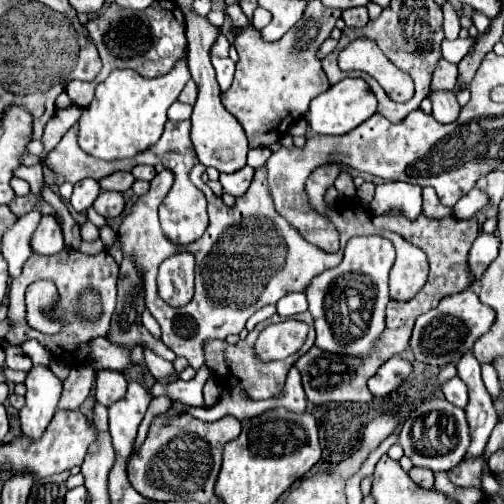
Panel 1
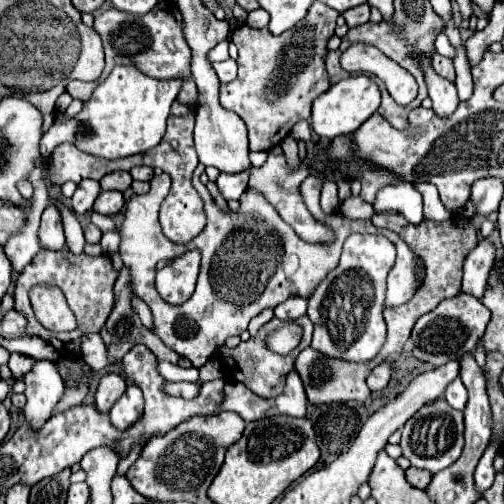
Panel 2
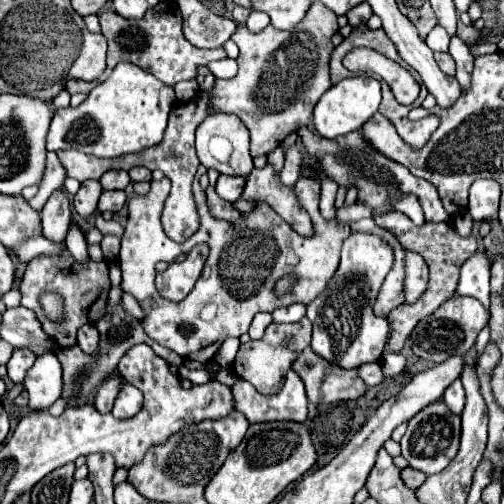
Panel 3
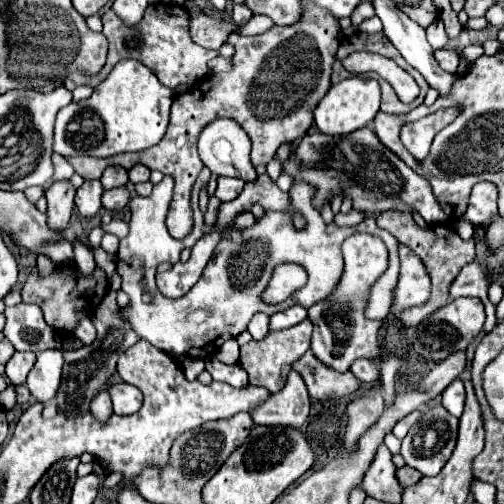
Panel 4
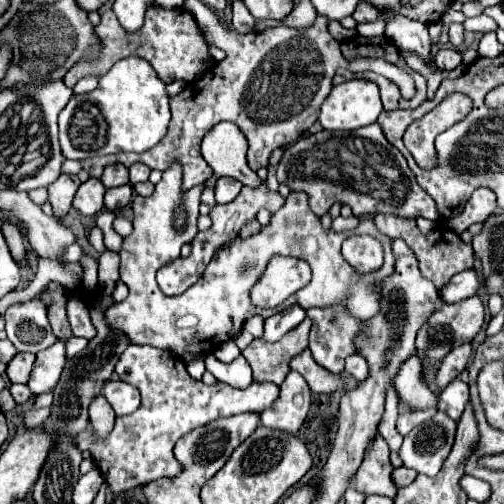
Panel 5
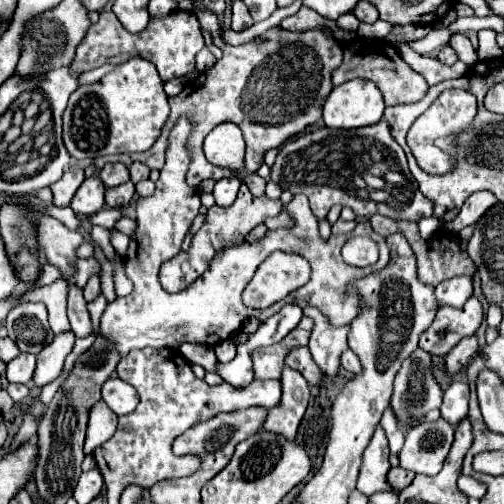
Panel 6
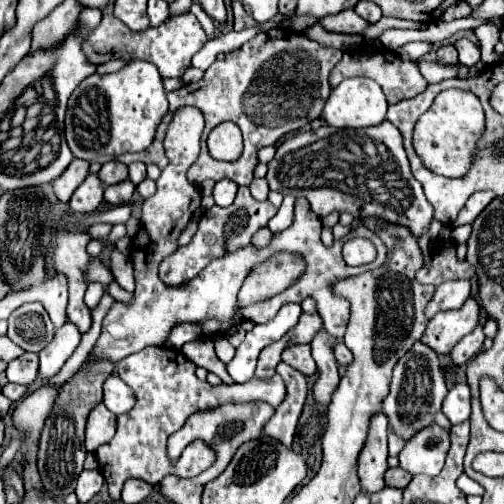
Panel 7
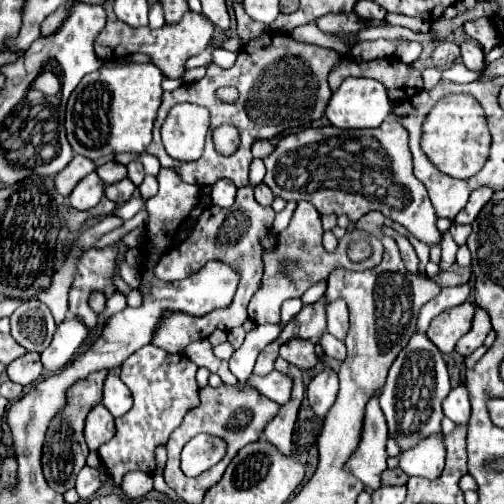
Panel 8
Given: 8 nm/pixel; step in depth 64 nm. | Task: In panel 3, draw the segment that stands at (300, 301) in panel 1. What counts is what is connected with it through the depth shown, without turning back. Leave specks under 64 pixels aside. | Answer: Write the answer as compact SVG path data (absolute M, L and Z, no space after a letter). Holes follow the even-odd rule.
M290 304L284 308L276 308L276 312L272 312L274 322L298 322L300 318L306 316L306 306L304 304Z

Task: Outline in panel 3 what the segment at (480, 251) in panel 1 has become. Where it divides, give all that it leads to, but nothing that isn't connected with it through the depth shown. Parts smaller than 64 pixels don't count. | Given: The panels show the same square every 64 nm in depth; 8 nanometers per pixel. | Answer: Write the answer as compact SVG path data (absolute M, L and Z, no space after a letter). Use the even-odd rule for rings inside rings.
M476 252L462 266L456 294L472 296L488 308L490 306L490 284L488 282L490 282L490 260L484 252Z

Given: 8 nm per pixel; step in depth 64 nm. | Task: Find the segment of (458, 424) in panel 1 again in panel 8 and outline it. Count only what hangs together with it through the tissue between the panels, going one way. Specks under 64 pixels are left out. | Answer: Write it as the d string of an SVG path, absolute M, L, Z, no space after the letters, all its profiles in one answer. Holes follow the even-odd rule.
M440 432L438 436L428 436L420 440L420 444L416 444L414 448L402 452L400 468L408 476L422 476L434 480L444 470L444 458L446 458L444 434Z

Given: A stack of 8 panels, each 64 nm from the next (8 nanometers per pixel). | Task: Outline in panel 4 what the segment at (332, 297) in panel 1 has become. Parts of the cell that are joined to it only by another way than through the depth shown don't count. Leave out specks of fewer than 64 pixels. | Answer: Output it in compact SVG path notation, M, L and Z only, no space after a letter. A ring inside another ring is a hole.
M352 234L342 244L344 254L344 272L340 284L336 284L328 300L320 300L308 308L308 318L314 324L312 332L312 352L318 360L346 372L352 366L352 360L358 358L376 358L382 354L382 320L368 320L364 308L368 304L368 292L372 282L376 282L388 268L388 248L386 244L372 234Z

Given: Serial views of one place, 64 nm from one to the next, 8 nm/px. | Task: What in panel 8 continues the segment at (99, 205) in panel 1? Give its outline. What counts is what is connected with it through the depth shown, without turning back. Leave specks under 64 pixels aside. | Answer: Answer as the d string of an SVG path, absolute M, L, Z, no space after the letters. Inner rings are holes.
M124 178L124 180L116 182L116 184L106 186L104 196L106 196L108 200L116 202L116 204L124 204L124 202L128 202L128 200L132 198L132 192L134 192L134 190L136 190L136 186L134 186L128 178Z

